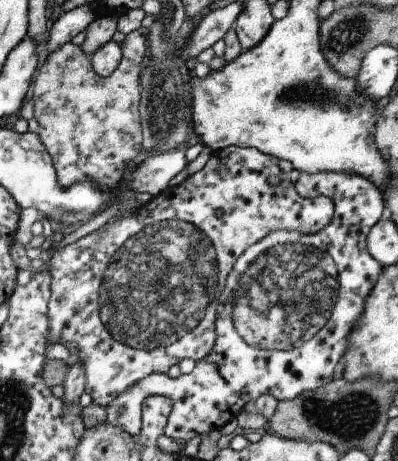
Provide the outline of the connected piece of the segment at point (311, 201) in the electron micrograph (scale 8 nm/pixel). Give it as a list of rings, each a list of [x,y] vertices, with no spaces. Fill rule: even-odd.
[[[231,145],[223,150],[212,152],[209,160],[199,172],[185,178],[178,186],[167,187],[155,197],[149,198],[147,202],[138,206],[133,216],[125,216],[121,220],[110,220],[97,232],[89,234],[62,248],[52,252],[49,261],[45,264],[46,272],[51,276],[49,284],[50,298],[47,304],[47,318],[49,318],[49,342],[62,344],[74,344],[77,350],[77,359],[81,360],[85,370],[85,390],[91,397],[91,403],[96,406],[106,407],[119,394],[123,394],[129,386],[135,386],[149,374],[167,374],[168,369],[185,358],[199,361],[209,354],[215,341],[215,310],[218,307],[218,296],[224,288],[227,274],[230,274],[235,260],[249,248],[263,240],[267,234],[287,230],[297,234],[315,234],[321,228],[329,224],[333,218],[333,202],[325,196],[316,198],[302,198],[294,190],[294,183],[289,174],[279,171],[277,158],[271,158],[256,150],[254,147],[239,147]],[[276,177],[279,184],[272,186],[268,179]]]

